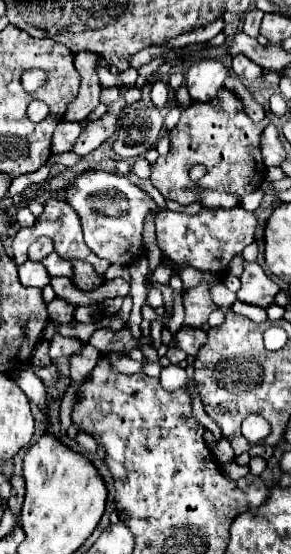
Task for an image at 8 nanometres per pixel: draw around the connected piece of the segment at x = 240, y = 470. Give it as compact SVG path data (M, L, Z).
M235 462L221 464L221 470L223 470L223 476L227 476L227 478L231 478L231 480L239 480L239 478L243 478L243 476L249 472L247 466L239 466L239 464L235 464Z

